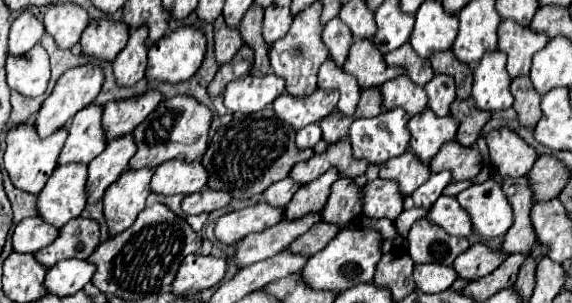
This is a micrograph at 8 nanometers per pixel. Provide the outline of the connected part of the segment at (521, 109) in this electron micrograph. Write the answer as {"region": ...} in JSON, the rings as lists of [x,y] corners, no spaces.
{"region":[[[521,76],[515,78],[511,82],[511,94],[515,98],[515,112],[517,112],[517,120],[521,122],[521,126],[525,126],[527,130],[533,130],[533,126],[539,122],[541,118],[541,108],[539,108],[539,100],[541,96],[535,92],[535,88],[531,86],[529,76]]]}

